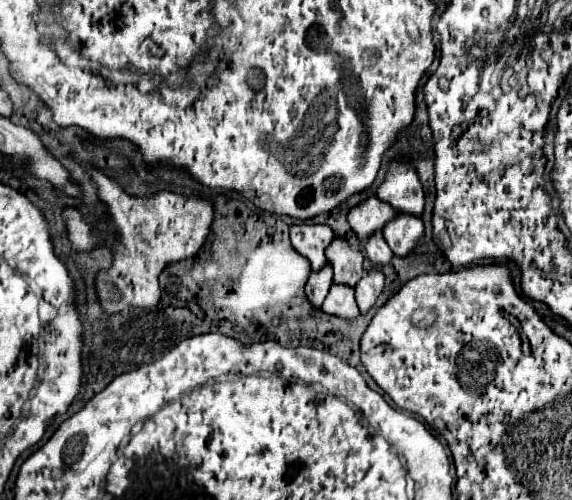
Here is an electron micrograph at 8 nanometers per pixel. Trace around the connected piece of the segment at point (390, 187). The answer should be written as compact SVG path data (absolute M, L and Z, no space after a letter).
M397 161L389 167L389 173L377 191L377 197L389 203L397 213L417 217L423 215L425 193L415 169L407 161Z

